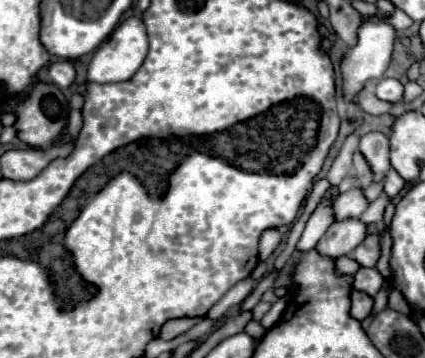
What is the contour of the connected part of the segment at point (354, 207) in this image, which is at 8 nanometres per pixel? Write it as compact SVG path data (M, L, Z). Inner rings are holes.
M351 189L347 193L341 193L333 203L333 217L335 221L345 219L357 219L367 209L367 201L361 193L361 189Z

